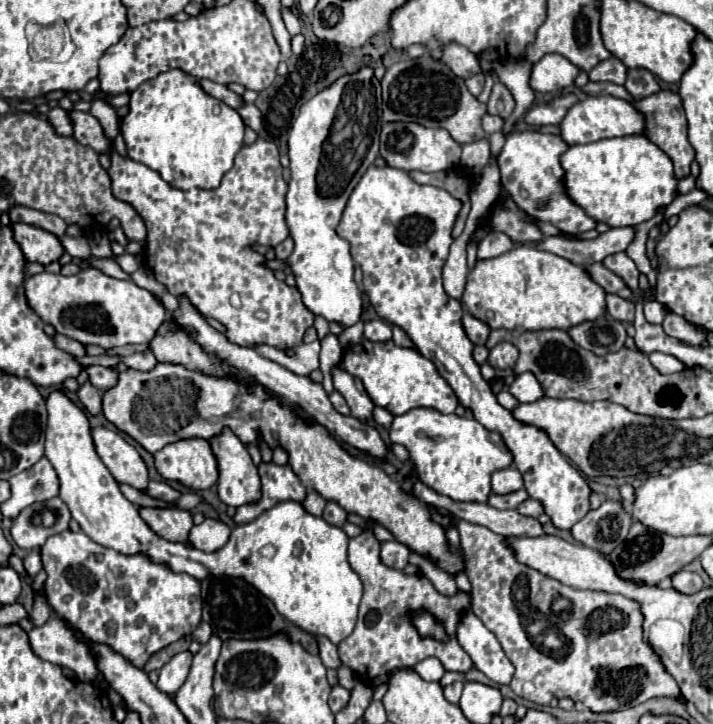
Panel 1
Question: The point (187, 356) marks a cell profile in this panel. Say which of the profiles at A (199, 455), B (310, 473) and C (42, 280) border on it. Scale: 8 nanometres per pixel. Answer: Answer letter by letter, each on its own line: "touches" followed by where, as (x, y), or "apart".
A: apart
B: touches (193, 368)
C: touches (158, 327)

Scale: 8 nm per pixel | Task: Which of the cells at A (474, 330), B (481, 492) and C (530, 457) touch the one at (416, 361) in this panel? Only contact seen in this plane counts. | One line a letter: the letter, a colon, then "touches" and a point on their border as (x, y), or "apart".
A: apart
B: touches (425, 407)
C: touches (439, 373)

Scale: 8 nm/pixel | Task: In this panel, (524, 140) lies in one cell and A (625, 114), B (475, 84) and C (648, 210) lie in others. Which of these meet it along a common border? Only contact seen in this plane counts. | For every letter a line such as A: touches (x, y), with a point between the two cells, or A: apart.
A: touches (565, 140)
B: apart
C: touches (568, 192)

